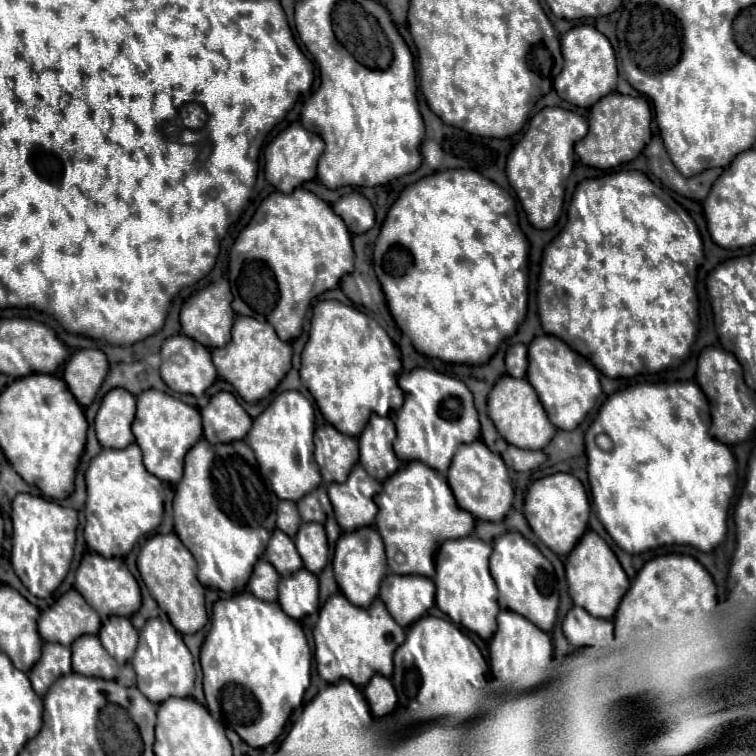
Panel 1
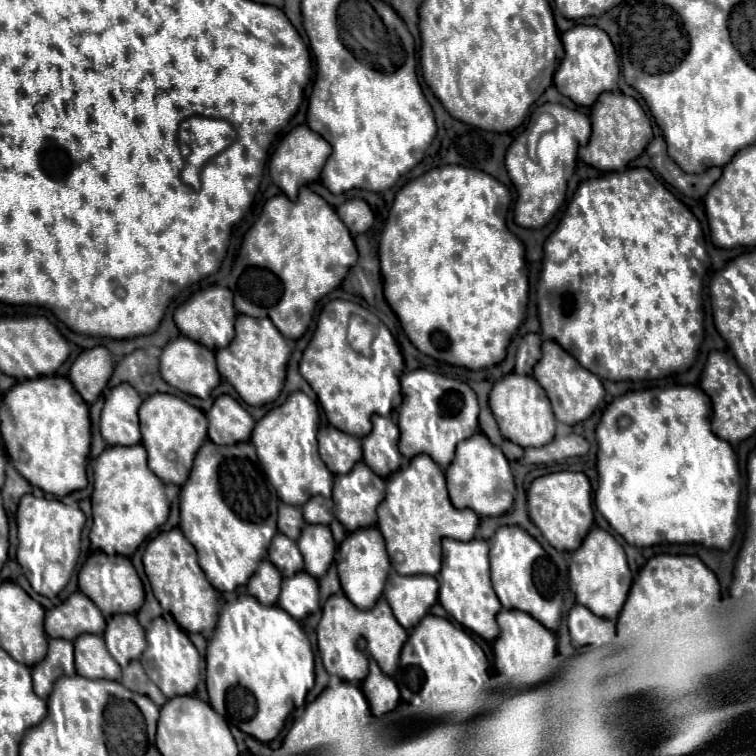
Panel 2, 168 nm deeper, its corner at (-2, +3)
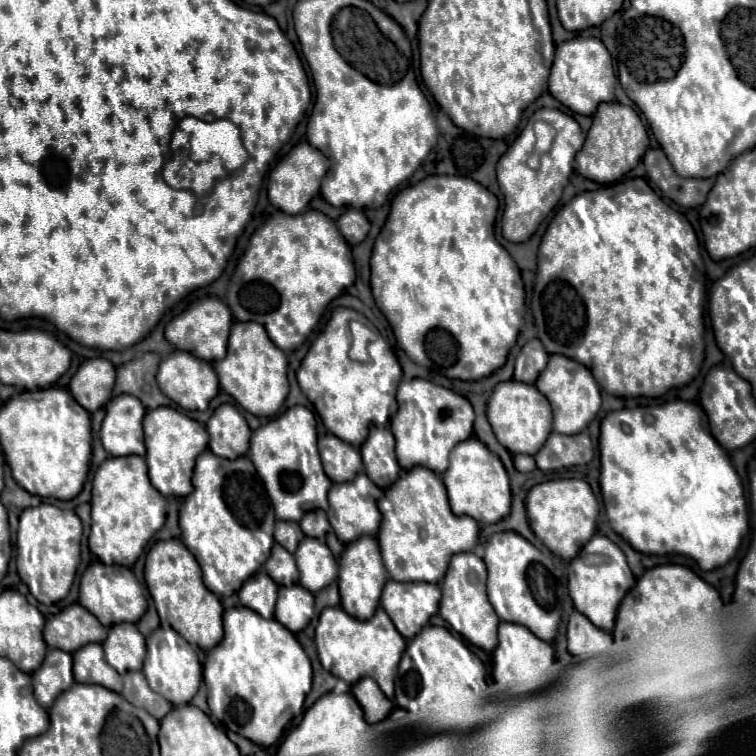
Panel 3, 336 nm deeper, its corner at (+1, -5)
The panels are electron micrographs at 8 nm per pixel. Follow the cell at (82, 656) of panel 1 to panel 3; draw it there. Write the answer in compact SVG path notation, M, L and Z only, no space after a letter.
M88 643L80 647L80 651L74 651L72 657L74 657L74 679L78 683L96 683L116 693L122 691L122 679L118 671L112 671L112 667L108 667L100 643Z

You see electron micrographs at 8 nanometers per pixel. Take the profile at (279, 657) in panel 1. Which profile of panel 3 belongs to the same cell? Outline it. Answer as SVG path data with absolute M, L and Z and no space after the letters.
M234 607L224 613L224 637L208 651L204 663L204 683L208 689L208 705L214 721L226 729L250 739L256 745L268 747L278 741L286 723L303 712L304 699L312 687L312 666L296 635L276 619L264 619L248 607Z

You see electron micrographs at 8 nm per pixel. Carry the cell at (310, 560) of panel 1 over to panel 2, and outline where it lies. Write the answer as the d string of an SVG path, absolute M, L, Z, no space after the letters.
M307 525L297 545L305 559L305 571L315 579L325 575L337 551L331 529L327 525Z

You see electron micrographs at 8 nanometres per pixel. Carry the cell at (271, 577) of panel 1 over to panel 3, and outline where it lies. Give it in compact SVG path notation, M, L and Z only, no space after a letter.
M260 569L252 579L248 579L244 583L244 587L238 591L238 597L240 597L240 603L244 607L260 613L264 619L272 619L274 605L278 599L278 587Z

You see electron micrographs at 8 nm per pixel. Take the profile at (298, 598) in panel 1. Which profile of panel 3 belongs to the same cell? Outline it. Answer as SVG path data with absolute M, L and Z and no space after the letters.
M296 585L280 587L280 599L276 601L276 621L280 621L292 633L302 631L314 615L314 595Z

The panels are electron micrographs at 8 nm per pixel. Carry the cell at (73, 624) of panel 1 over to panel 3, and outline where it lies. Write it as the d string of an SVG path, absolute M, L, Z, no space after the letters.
M78 603L50 617L44 627L44 641L48 647L56 647L68 653L74 653L86 643L102 643L104 639L106 629L88 609L80 607Z

